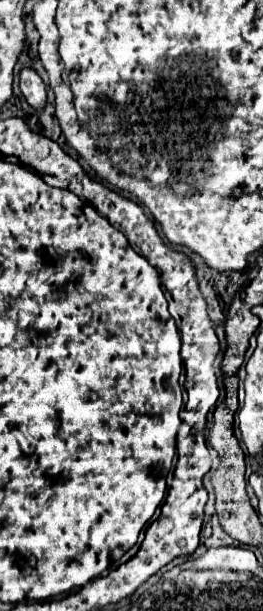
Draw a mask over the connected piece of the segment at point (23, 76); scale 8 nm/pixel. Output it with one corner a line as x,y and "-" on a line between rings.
30,67
22,69
22,73
20,73
20,91
22,91
24,99
34,109
42,111
46,107
46,87
44,87
40,75
34,69
30,69

